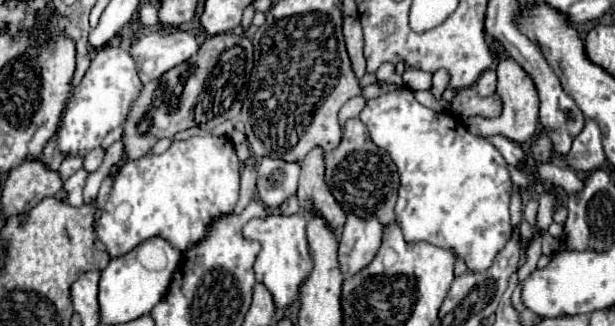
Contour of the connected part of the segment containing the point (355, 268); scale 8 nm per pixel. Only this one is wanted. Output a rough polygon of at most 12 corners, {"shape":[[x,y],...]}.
{"shape":[[349,215],[339,243],[341,271],[357,275],[381,247],[383,225]]}

